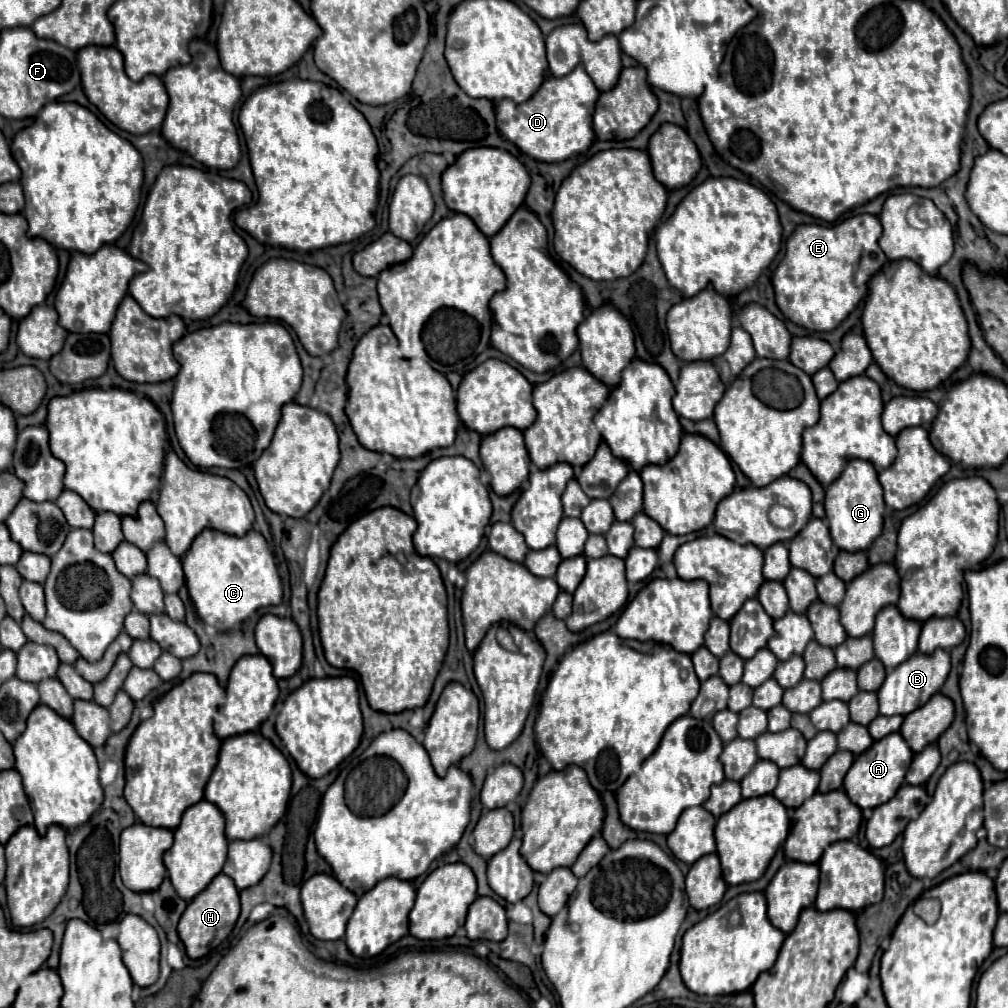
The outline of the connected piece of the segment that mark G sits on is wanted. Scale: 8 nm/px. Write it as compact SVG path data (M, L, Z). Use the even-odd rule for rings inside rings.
M850 459L840 477L826 487L824 509L832 541L844 551L866 551L882 533L884 507L886 505L882 499L882 485L878 483L874 465L864 459Z

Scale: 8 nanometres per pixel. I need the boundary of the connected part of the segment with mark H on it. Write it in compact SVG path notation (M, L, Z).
M220 873L212 879L212 883L198 893L186 907L180 923L178 923L178 935L186 947L188 957L198 959L208 955L214 947L218 947L234 929L234 923L240 915L240 899L238 899L238 889L234 887L234 881Z

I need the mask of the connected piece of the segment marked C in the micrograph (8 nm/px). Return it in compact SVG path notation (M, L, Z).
M204 529L190 545L190 551L182 557L186 587L198 611L198 617L216 627L218 631L230 631L250 617L256 609L268 605L280 605L282 581L274 563L274 555L268 549L260 531L250 529L246 535L236 537L216 529Z

